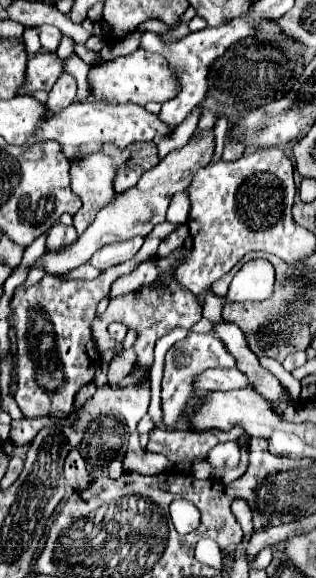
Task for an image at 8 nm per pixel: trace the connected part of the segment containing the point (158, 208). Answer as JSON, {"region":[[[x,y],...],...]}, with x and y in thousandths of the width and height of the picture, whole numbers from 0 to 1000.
{"region":[[[668,227],[636,230],[630,240],[598,244],[585,254],[573,254],[560,261],[541,261],[484,292],[459,296],[427,324],[402,327],[351,355],[326,358],[307,369],[301,382],[275,393],[275,400],[263,407],[250,407],[237,424],[206,427],[193,434],[149,434],[136,445],[142,469],[199,476],[199,472],[218,472],[218,469],[256,462],[263,455],[275,455],[294,445],[294,438],[339,420],[402,417],[421,410],[465,410],[497,386],[522,382],[522,369],[528,369],[541,341],[566,330],[585,330],[611,310],[611,296],[630,296],[636,289],[649,289],[649,282],[668,282],[668,272],[674,272],[674,230]]]}

